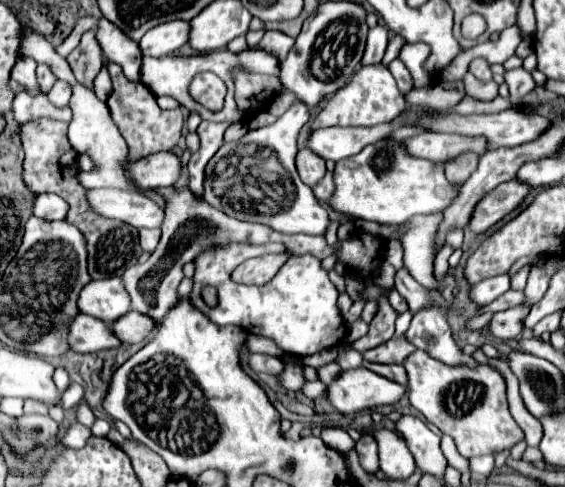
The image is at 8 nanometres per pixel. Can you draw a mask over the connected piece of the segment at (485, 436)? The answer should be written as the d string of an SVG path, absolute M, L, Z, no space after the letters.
M416 350L416 354L410 354L404 360L404 368L410 378L410 404L422 412L428 422L440 428L442 434L452 436L462 456L470 458L496 450L510 450L524 438L524 432L508 412L506 384L482 378L482 366L478 366L478 370L452 368L436 362L430 354L424 354L424 350Z

